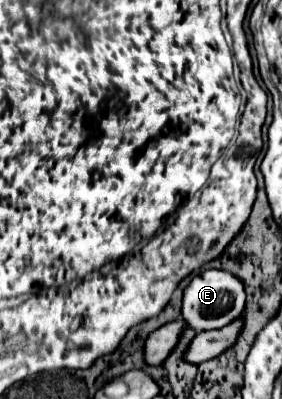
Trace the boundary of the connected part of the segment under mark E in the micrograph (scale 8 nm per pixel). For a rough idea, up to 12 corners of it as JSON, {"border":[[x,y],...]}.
{"border":[[222,269],[192,277],[180,319],[196,333],[242,315],[244,287]]}

